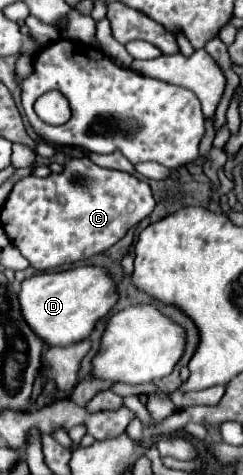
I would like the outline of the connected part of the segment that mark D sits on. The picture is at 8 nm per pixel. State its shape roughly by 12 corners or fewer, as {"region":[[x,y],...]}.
{"region":[[101,266],[35,274],[25,320],[47,346],[85,340],[117,304]]}

